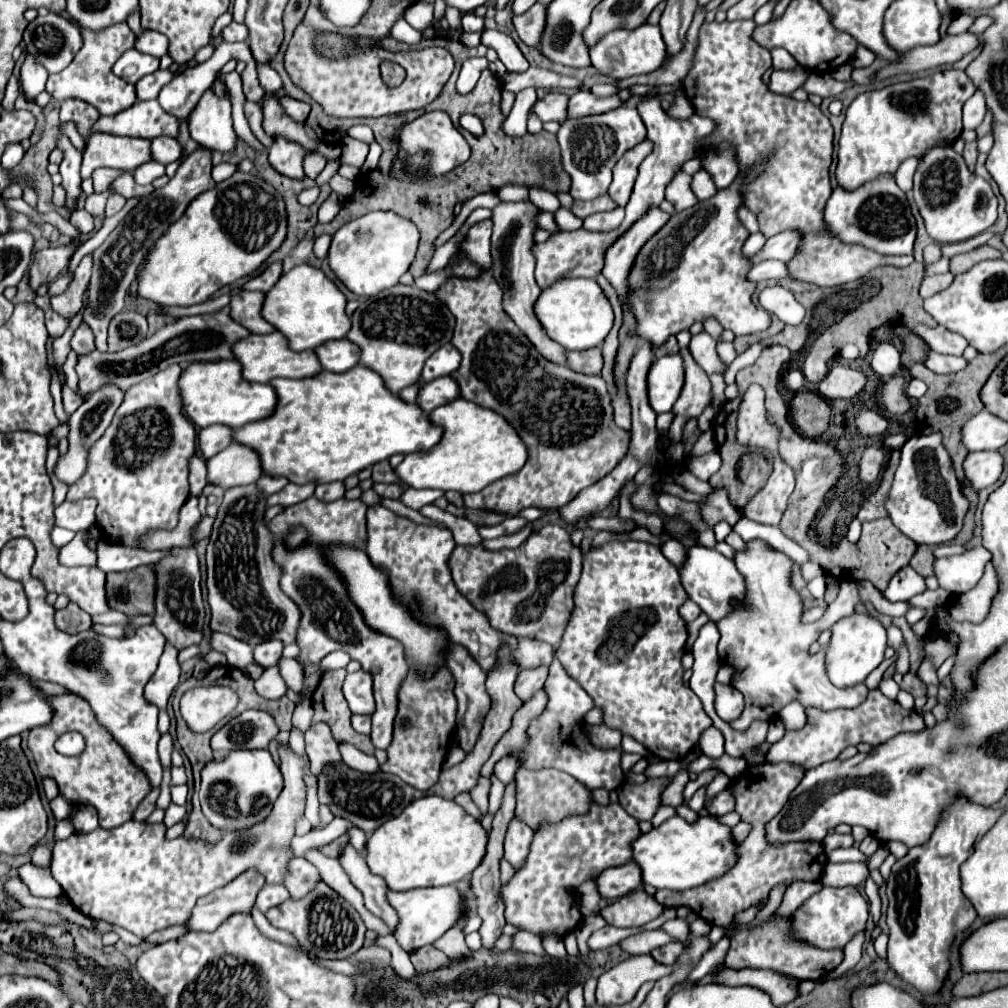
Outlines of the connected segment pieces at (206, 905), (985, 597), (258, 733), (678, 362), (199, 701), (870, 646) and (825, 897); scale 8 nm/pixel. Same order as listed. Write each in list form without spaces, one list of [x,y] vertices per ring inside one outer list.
[[[245,872],[225,888],[203,896],[197,900],[197,908],[193,908],[193,916],[187,922],[189,930],[213,932],[233,914],[251,914],[263,884],[265,880],[261,880],[257,872]]]
[[[989,561],[979,584],[973,590],[959,596],[961,604],[957,608],[949,608],[953,620],[983,622],[991,610],[991,602],[997,592],[999,592],[999,576],[992,561]]]
[[[247,710],[225,724],[211,738],[213,750],[237,750],[237,748],[267,748],[277,736],[279,728],[275,720],[263,710]]]
[[[681,354],[663,356],[653,362],[649,370],[649,404],[661,412],[671,412],[673,404],[679,400],[685,384],[685,368]]]
[[[199,686],[181,698],[183,720],[193,732],[207,732],[231,714],[239,704],[239,694],[229,686]]]
[[[851,614],[841,618],[831,628],[833,636],[827,650],[827,672],[833,684],[855,686],[865,682],[865,678],[883,662],[883,652],[887,648],[887,630],[871,614]]]
[[[823,886],[823,890],[815,892],[809,900],[805,900],[793,916],[791,922],[791,934],[797,940],[805,940],[807,944],[821,948],[821,950],[843,950],[845,944],[859,932],[865,930],[869,910],[867,910],[867,900],[861,896],[861,892],[853,886],[845,888],[829,888]]]

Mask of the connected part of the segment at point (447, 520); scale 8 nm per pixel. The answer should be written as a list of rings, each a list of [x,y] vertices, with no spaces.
[[[429,504],[429,506],[423,506],[421,508],[421,514],[443,524],[445,528],[449,528],[453,532],[453,538],[455,538],[455,544],[457,546],[477,546],[481,542],[481,536],[475,528],[473,522],[465,520],[465,518],[459,518],[459,516],[453,516],[453,514],[447,514],[443,510],[439,510],[437,506]]]

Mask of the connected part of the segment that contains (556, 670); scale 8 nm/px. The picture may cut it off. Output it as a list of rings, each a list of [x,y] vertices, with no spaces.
[[[553,656],[551,668],[549,668],[549,678],[547,678],[547,694],[549,702],[537,720],[531,722],[527,734],[529,734],[529,744],[527,748],[517,754],[517,758],[523,760],[523,766],[529,770],[537,768],[557,768],[573,778],[577,778],[581,784],[585,784],[589,790],[593,788],[605,788],[605,790],[615,790],[617,786],[623,784],[623,770],[621,770],[621,750],[599,750],[591,746],[583,734],[583,716],[593,708],[593,700],[589,694],[567,676],[567,672],[561,668],[561,662],[557,656]]]

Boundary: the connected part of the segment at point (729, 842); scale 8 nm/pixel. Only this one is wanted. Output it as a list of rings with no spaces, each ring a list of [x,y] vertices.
[[[701,814],[693,824],[685,822],[681,816],[673,816],[633,842],[633,858],[643,870],[643,884],[669,890],[689,890],[729,872],[729,868],[739,860],[737,846],[731,828],[721,824],[715,816]]]

